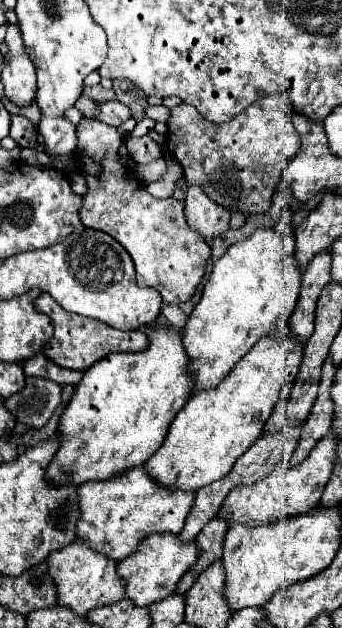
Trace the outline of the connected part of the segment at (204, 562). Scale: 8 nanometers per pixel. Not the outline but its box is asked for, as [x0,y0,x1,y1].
[175,518,227,594]

